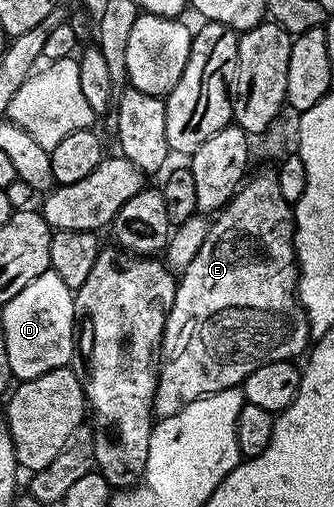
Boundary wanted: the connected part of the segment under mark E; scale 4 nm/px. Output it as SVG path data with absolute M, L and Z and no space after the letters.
M276 172L257 173L252 177L253 174L242 184L229 204L212 218L207 231L207 239L203 239L203 247L199 247L199 255L195 255L195 259L191 259L189 266L180 274L173 306L167 317L161 340L161 373L157 377L157 390L153 400L153 412L158 418L174 417L180 409L187 407L187 403L195 403L195 399L200 397L206 397L224 389L238 388L247 379L247 375L255 371L255 367L263 367L263 363L293 361L301 352L302 356L310 348L309 318L297 299L299 270L297 252L293 246L294 206L287 199L283 199L283 191L279 191L279 179Z

